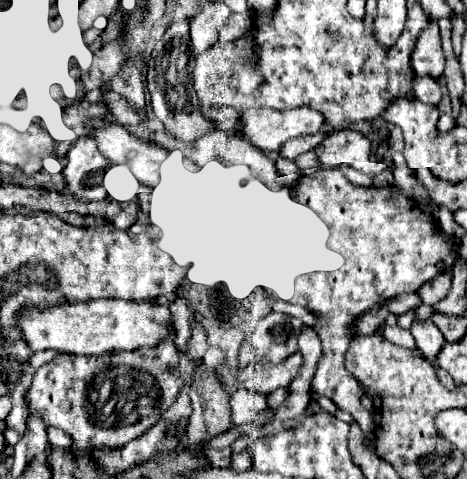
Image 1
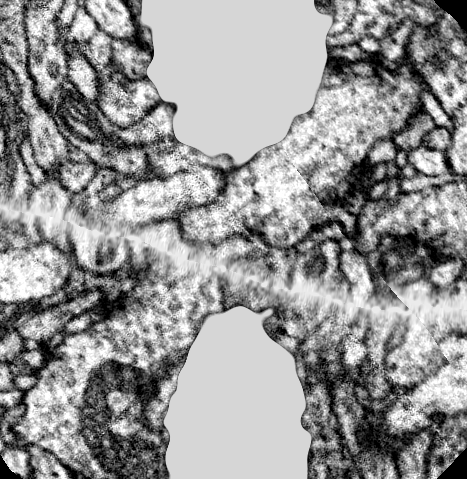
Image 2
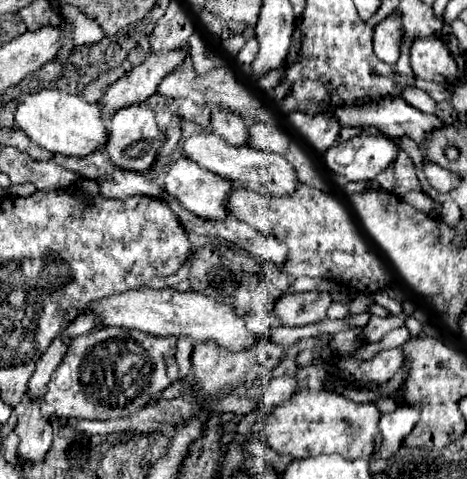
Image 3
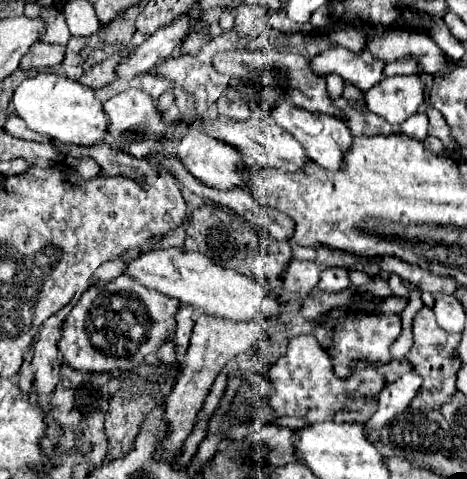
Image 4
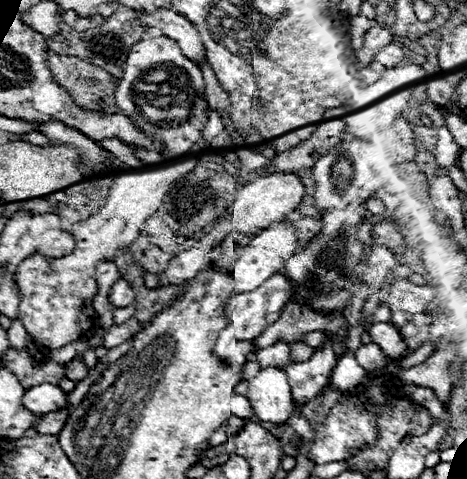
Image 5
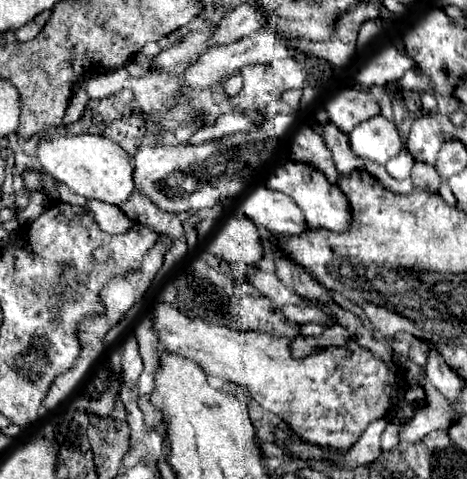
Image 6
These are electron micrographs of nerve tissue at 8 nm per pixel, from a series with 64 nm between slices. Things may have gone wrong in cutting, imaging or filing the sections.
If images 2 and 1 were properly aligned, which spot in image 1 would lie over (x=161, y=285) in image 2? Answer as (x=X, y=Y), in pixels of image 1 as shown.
(x=137, y=238)

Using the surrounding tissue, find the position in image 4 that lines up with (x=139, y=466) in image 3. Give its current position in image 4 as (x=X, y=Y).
(x=143, y=421)

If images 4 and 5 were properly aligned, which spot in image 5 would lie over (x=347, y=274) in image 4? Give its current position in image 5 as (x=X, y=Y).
(x=121, y=314)

